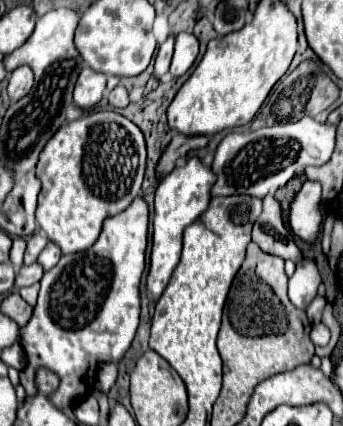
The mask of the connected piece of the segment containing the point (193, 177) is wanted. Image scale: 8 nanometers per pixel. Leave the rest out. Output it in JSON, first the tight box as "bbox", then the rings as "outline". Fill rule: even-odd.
{"bbox":[146,157,216,299],"outline":[[[192,157],[182,167],[174,167],[164,181],[156,189],[154,199],[154,235],[152,235],[152,257],[150,257],[150,273],[146,279],[146,289],[150,291],[152,299],[162,295],[164,287],[170,281],[170,275],[178,263],[182,251],[182,233],[188,225],[192,225],[210,203],[210,189],[216,181],[216,175],[210,167],[206,167],[198,157]]]}

